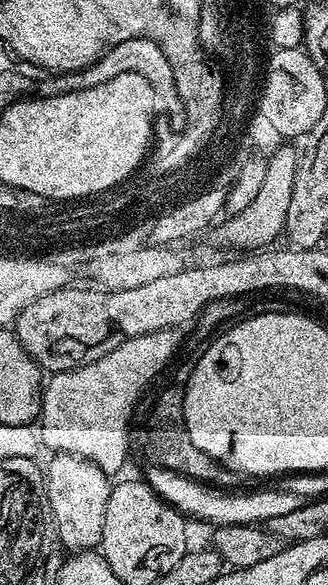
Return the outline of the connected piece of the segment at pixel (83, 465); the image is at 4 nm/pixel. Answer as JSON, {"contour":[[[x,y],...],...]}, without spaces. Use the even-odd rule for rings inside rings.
{"contour":[[[57,453],[44,466],[45,490],[51,503],[57,534],[62,546],[69,551],[93,551],[100,546],[103,535],[103,515],[107,515],[107,499],[111,488],[110,478],[97,465]]]}

